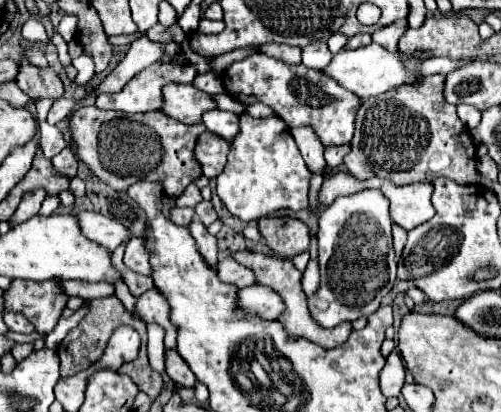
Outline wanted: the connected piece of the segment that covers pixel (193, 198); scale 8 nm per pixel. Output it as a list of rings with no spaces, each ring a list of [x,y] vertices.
[[[191,183],[191,185],[183,191],[183,195],[175,199],[175,203],[177,203],[177,207],[195,207],[201,199],[203,199],[203,197],[201,197],[199,187]]]

